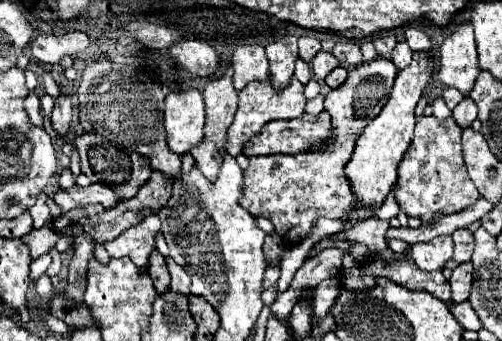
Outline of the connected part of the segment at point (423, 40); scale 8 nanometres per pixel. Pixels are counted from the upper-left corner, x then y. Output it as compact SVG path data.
M406 25L406 27L404 27L404 35L406 35L406 41L408 41L408 45L410 45L412 51L432 49L432 43L430 43L430 39L428 39L428 35L424 33L422 27Z

